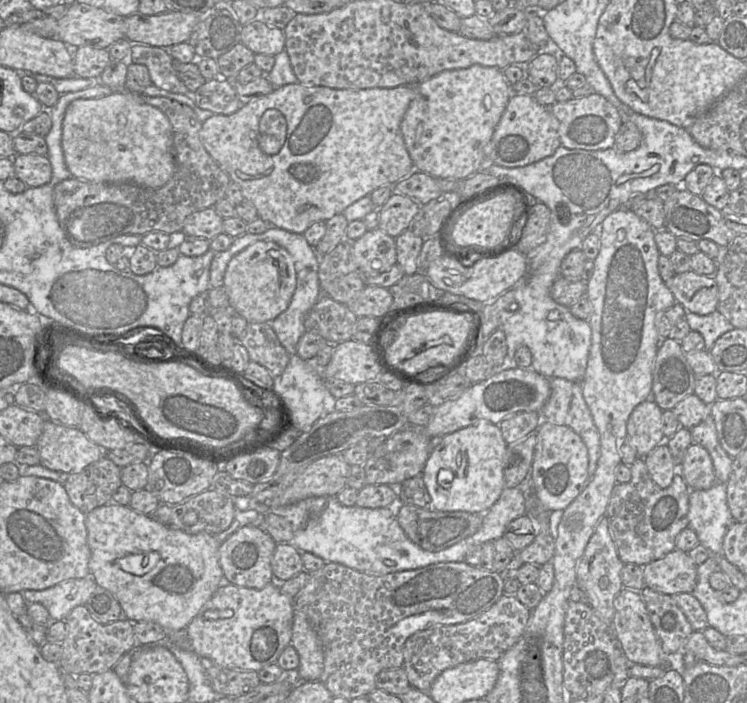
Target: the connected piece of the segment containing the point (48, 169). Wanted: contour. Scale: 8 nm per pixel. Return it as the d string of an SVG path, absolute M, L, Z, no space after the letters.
M16 154L12 160L15 177L28 188L43 186L52 178L52 166L47 155Z

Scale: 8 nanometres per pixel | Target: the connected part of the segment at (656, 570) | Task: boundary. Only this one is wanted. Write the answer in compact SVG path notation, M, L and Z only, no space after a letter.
M674 549L643 566L645 586L668 595L691 593L697 583L697 566L687 552Z

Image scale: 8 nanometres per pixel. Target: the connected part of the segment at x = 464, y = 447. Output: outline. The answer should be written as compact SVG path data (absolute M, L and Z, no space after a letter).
M490 421L459 429L442 437L429 454L422 478L436 511L485 513L504 489L504 456L507 449L499 425Z

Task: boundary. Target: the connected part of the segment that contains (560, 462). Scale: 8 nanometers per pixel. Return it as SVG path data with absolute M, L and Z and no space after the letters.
M542 421L535 434L537 442L528 479L530 488L543 509L563 511L589 480L587 447L582 438L565 425Z

